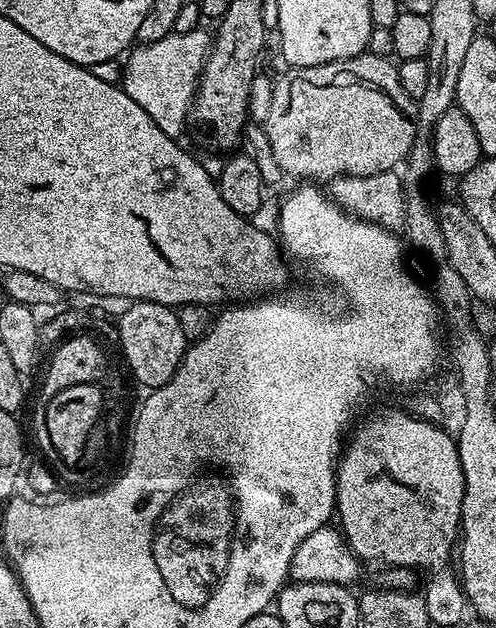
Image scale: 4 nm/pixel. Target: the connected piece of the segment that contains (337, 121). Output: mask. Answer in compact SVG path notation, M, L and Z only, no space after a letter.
M365 51L345 61L301 69L292 67L287 71L277 79L268 101L268 141L282 172L308 183L329 183L343 175L390 172L407 158L418 136L418 103L406 95L396 65L389 58Z

